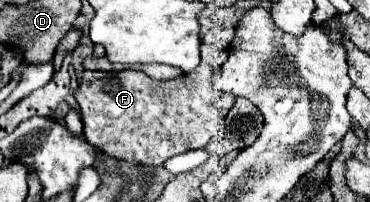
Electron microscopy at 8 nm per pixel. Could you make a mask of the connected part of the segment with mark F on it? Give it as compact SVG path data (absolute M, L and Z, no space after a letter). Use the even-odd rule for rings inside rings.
M203 43L201 65L197 65L191 73L183 73L181 77L171 81L155 81L141 71L83 71L81 85L75 91L75 99L81 107L87 141L117 159L145 165L149 167L149 171L157 165L163 165L163 161L173 155L205 147L223 129L225 115L233 107L235 99L233 95L227 95L217 87L217 71L225 61L225 47Z

